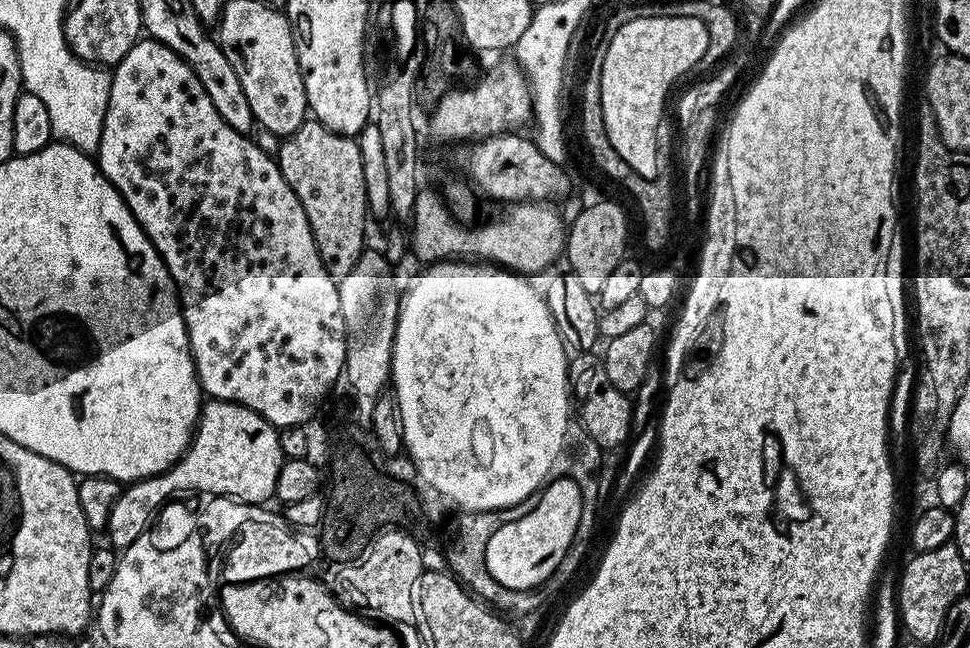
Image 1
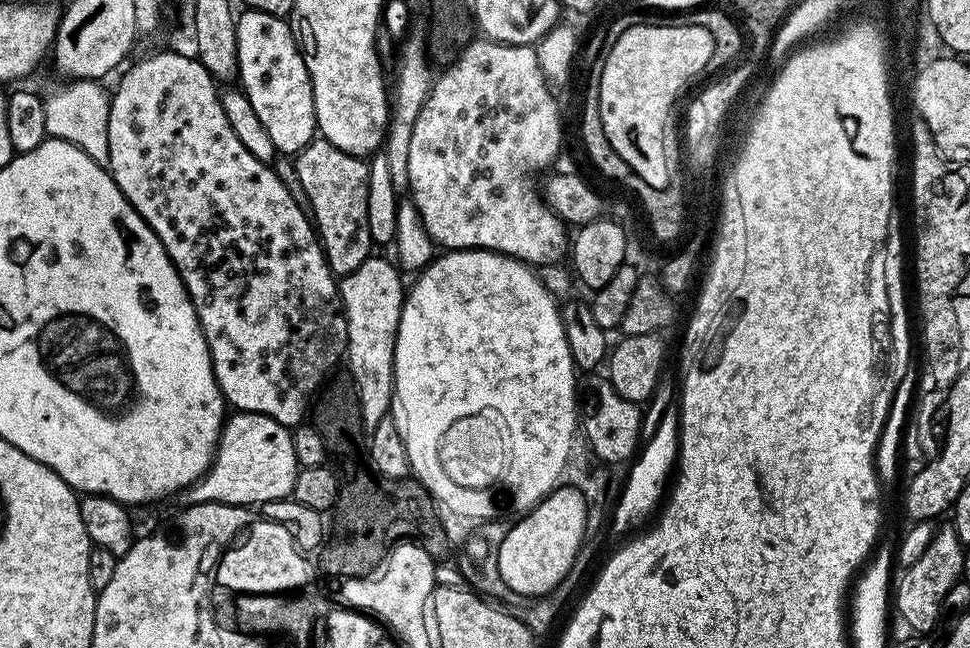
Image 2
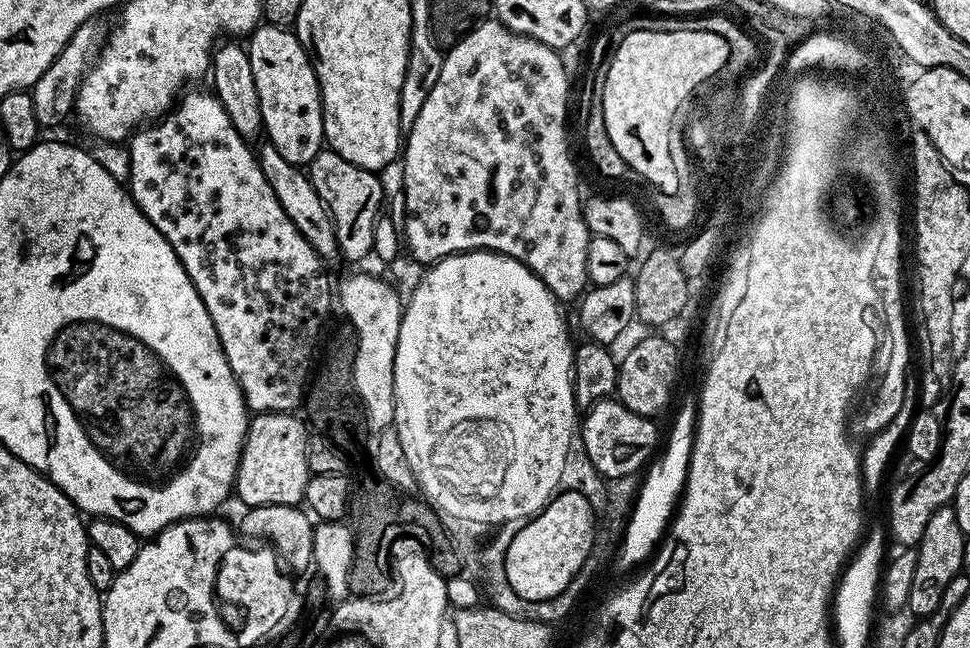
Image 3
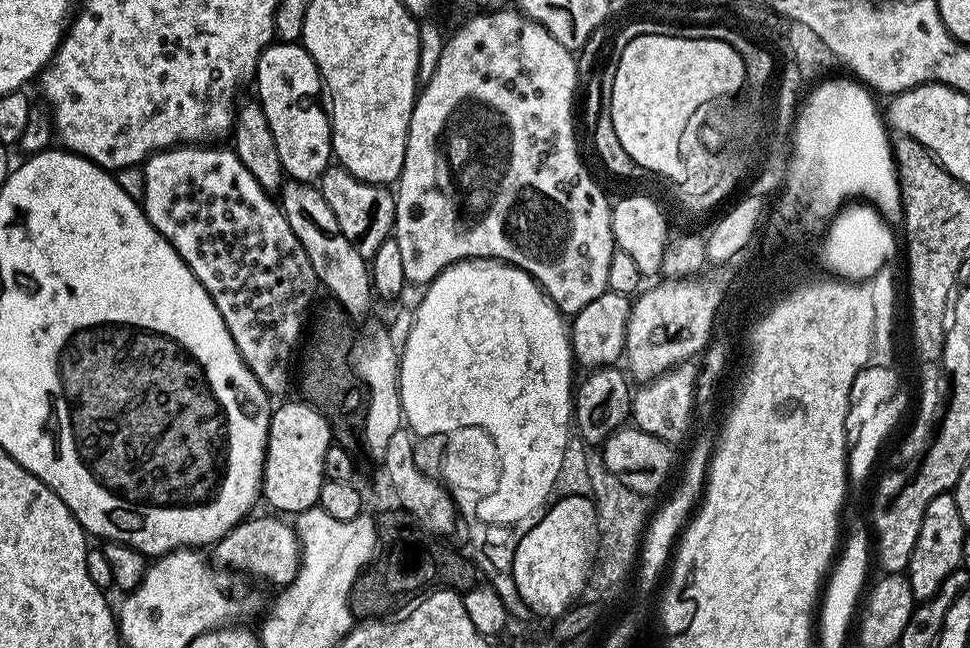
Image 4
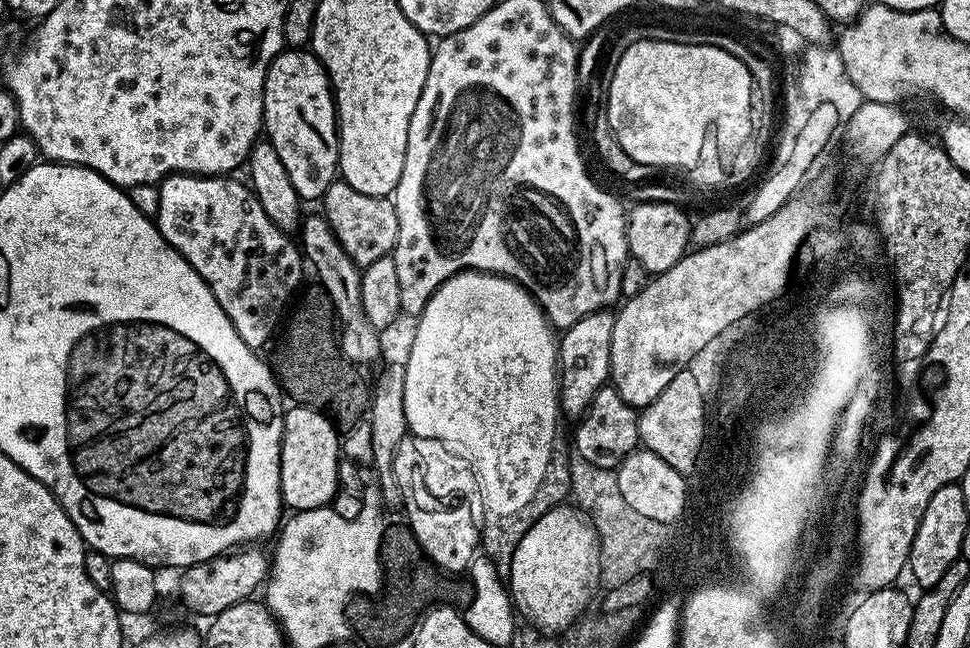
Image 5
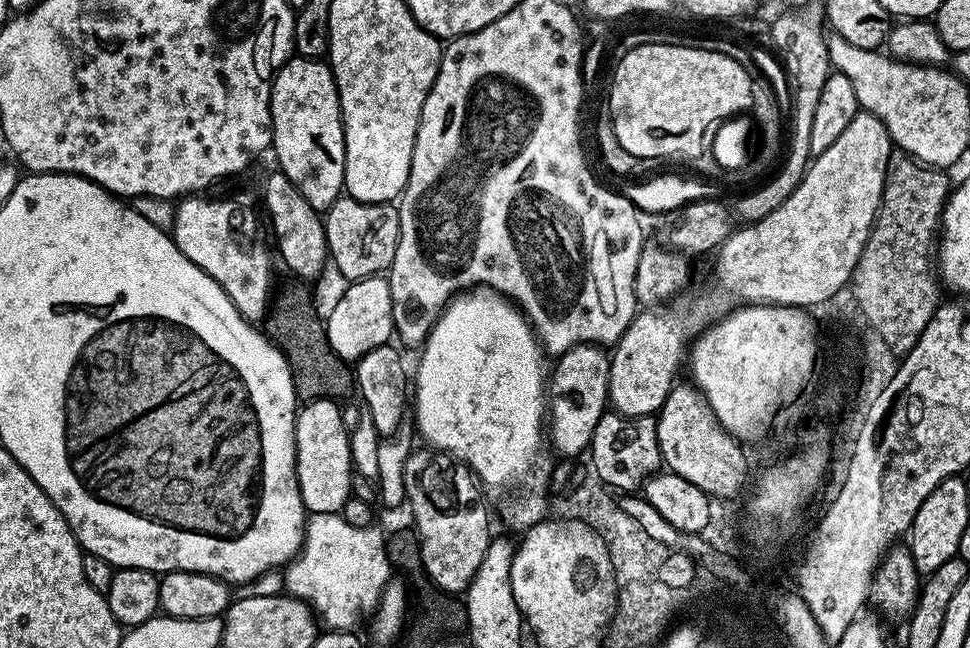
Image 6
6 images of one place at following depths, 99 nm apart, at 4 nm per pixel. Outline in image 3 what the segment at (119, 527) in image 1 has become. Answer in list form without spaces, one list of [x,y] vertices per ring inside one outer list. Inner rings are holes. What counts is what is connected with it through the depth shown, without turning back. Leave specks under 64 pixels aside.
[[[261,412],[249,419],[234,489],[244,506],[257,508],[259,504],[299,505],[303,501],[310,475],[306,462],[310,428],[298,417],[290,412]]]

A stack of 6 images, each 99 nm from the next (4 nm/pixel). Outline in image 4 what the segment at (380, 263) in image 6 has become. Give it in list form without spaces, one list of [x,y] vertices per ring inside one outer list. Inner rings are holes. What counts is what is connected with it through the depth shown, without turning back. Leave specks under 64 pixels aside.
[[[329,166],[318,181],[326,205],[330,206],[338,220],[342,234],[358,250],[358,254],[370,258],[393,235],[396,223],[396,197],[385,185],[371,184],[354,178],[339,166]]]

